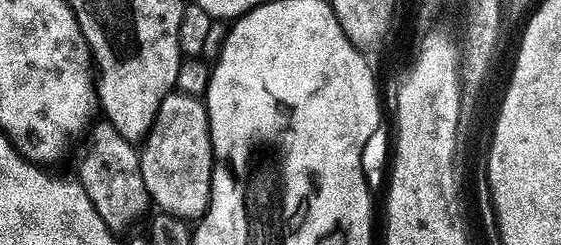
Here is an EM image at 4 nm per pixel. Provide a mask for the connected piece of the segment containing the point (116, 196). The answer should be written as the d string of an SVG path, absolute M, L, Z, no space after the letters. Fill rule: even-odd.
M105 119L99 120L99 124L93 127L78 171L79 186L92 201L107 228L124 226L132 213L140 213L145 206L147 207L149 195L139 169L139 152Z

